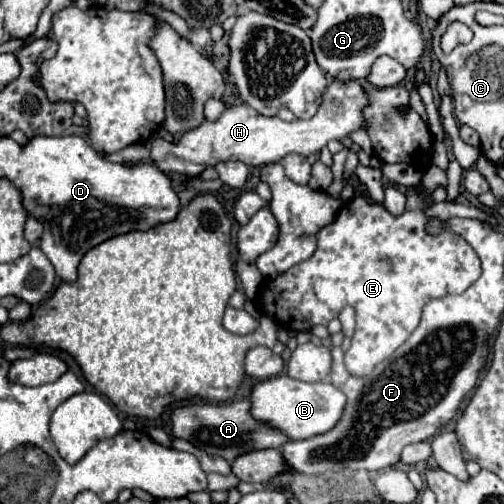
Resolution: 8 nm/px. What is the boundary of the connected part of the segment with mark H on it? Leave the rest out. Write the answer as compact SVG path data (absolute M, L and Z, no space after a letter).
M333 81L323 93L319 111L309 121L295 119L287 123L279 117L263 117L247 105L233 105L227 107L219 119L201 123L199 127L183 133L177 141L153 139L149 157L161 171L177 171L185 175L197 175L207 165L215 167L215 163L223 163L223 159L239 159L251 167L263 167L267 163L281 161L287 153L299 153L307 157L311 153L319 153L319 149L331 139L341 139L351 131L361 129L361 109L365 103L365 91L357 81Z

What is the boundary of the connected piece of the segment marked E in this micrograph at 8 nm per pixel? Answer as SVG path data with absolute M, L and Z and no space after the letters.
M351 175L347 185L355 189L355 197L339 209L335 223L329 223L323 227L323 231L319 231L315 255L303 263L297 263L275 279L265 279L259 295L259 309L273 317L277 325L299 333L309 331L313 325L327 325L339 315L343 307L353 307L357 313L357 327L351 337L345 365L353 375L367 375L377 363L401 347L411 331L415 331L419 325L421 309L427 301L451 293L463 293L471 283L475 283L475 279L479 279L481 267L479 255L475 255L473 247L461 235L455 235L447 227L435 235L427 231L431 219L425 213L427 201L419 189L405 191L405 213L395 217L383 207L383 203L371 203L367 199L367 187L357 179L357 175Z

